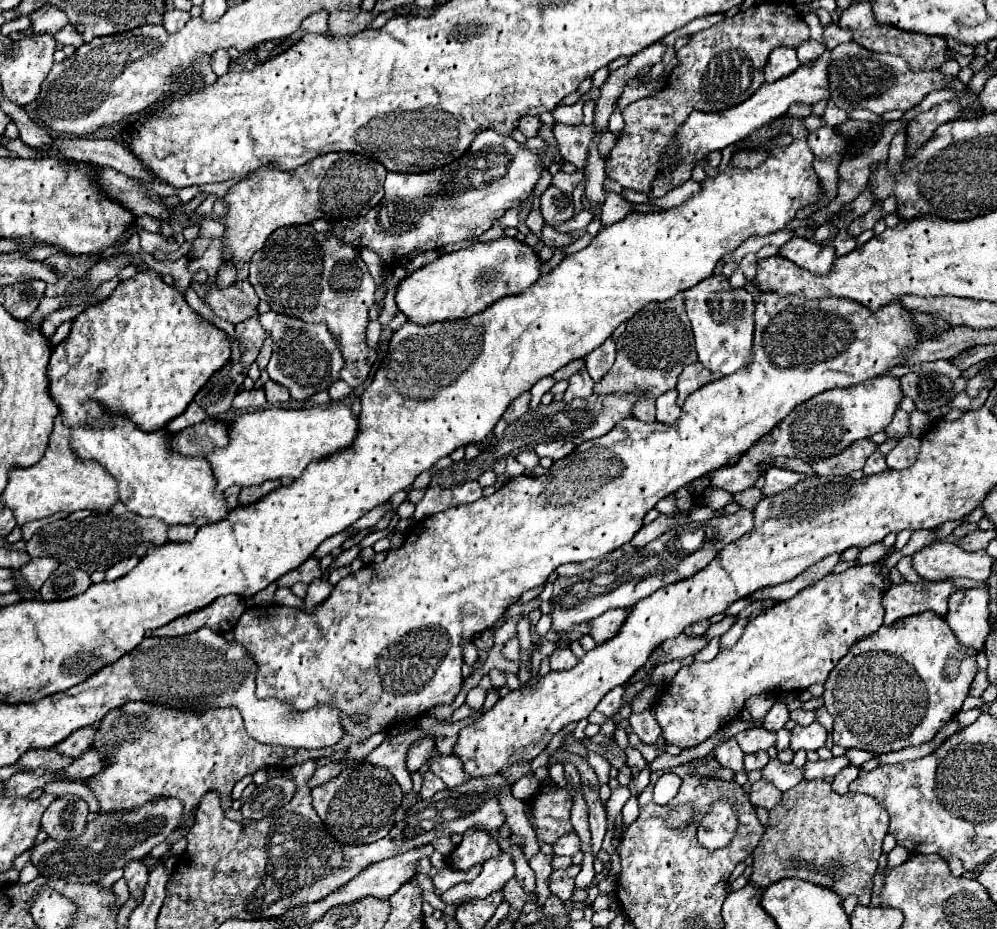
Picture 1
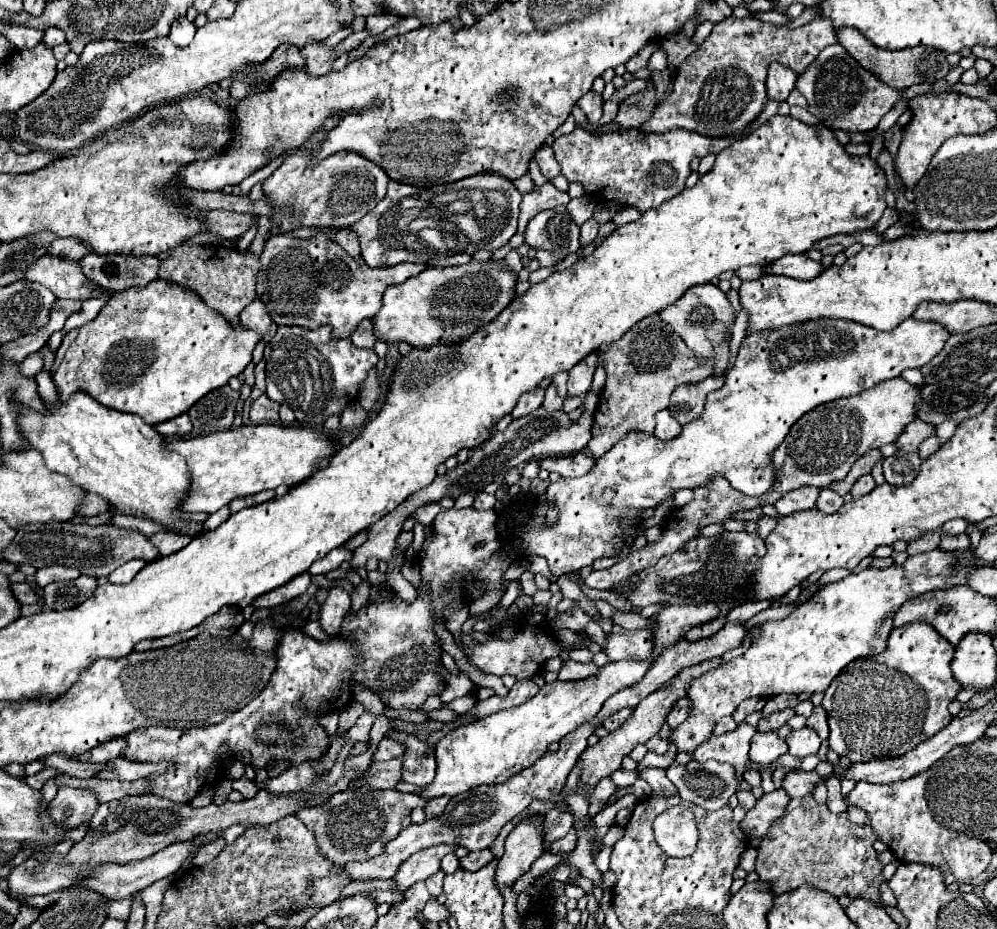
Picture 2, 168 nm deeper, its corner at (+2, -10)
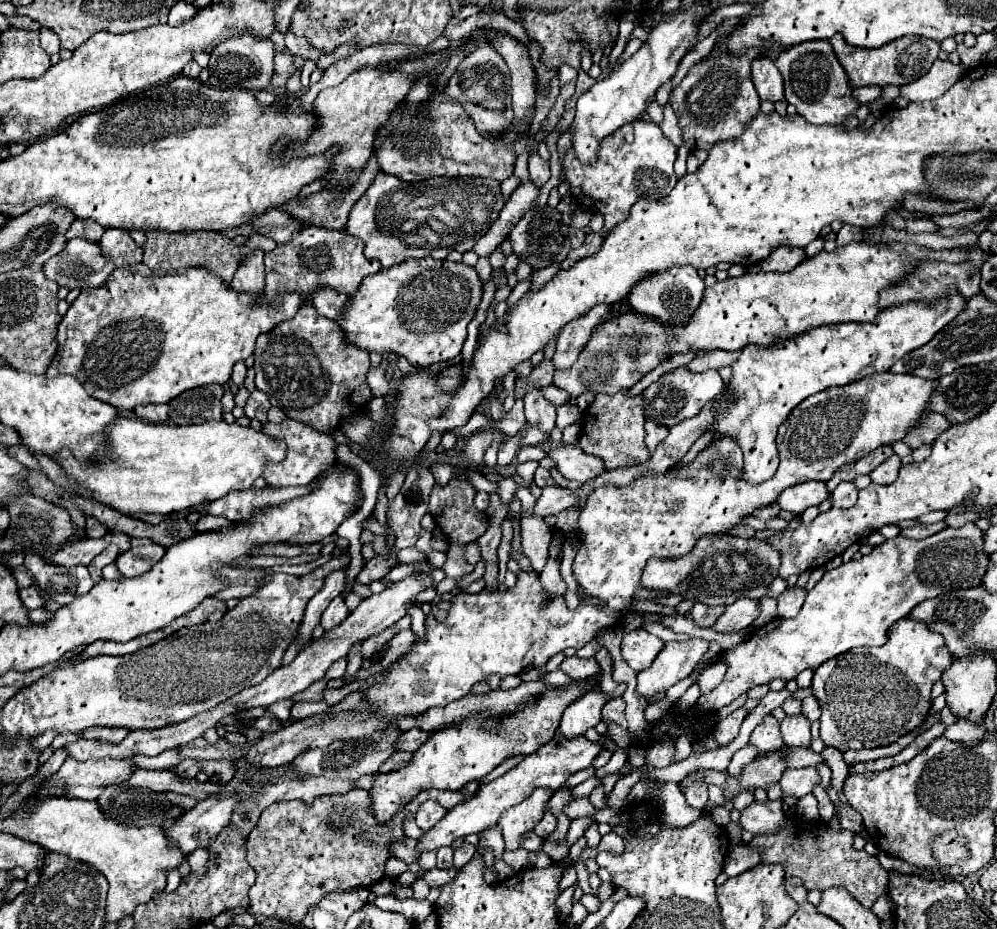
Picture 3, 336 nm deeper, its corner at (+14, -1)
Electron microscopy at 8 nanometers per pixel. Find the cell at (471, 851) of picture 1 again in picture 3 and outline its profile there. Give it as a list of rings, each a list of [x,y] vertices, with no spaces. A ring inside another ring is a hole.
[[[464,842],[460,848],[456,848],[454,850],[454,868],[462,868],[466,862],[470,862],[474,852],[476,852],[476,846],[472,846],[468,842]]]

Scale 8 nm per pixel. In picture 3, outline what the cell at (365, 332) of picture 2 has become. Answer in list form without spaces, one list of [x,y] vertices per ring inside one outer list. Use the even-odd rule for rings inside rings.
[[[318,290],[318,294],[314,294],[314,308],[318,310],[318,314],[342,322],[346,300],[346,294],[334,294],[334,290]]]

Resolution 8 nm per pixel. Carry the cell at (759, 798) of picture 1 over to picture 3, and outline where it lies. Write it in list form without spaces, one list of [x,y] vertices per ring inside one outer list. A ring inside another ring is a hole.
[[[780,798],[766,802],[752,802],[740,814],[740,828],[752,834],[762,834],[762,832],[766,834],[780,830],[782,820],[784,820],[784,812]]]

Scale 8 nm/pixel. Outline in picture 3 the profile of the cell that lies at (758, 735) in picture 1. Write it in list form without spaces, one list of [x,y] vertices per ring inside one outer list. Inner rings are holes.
[[[766,716],[752,732],[750,736],[750,746],[754,746],[758,750],[758,754],[768,754],[768,752],[776,752],[784,746],[782,742],[782,736],[780,736],[780,724],[772,718],[772,716]]]

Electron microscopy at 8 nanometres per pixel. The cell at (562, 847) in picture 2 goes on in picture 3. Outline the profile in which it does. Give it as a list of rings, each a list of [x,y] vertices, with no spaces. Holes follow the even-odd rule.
[[[546,812],[546,814],[544,814],[544,818],[536,824],[534,832],[536,832],[540,838],[544,838],[544,840],[546,840],[546,838],[556,830],[556,824],[558,824],[556,816],[554,816],[554,814],[550,814],[550,812]]]

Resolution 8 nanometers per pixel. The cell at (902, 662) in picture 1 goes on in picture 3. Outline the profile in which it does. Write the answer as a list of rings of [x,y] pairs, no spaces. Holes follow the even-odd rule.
[[[902,618],[888,628],[888,642],[880,648],[854,648],[824,662],[812,678],[812,694],[820,702],[820,738],[826,746],[846,750],[862,750],[896,742],[902,734],[918,728],[930,710],[930,690],[942,672],[950,666],[950,652],[940,634],[930,632],[922,622]]]

